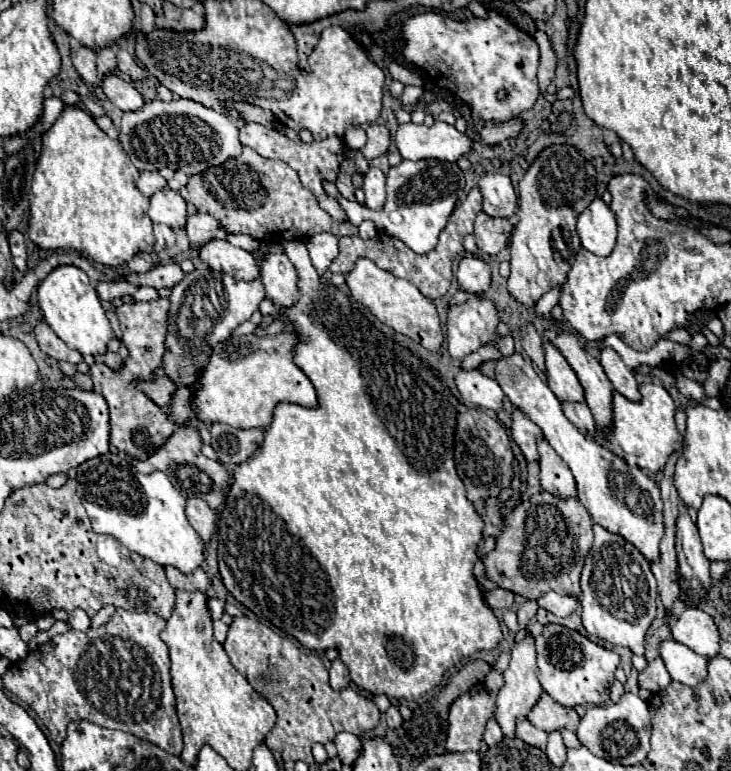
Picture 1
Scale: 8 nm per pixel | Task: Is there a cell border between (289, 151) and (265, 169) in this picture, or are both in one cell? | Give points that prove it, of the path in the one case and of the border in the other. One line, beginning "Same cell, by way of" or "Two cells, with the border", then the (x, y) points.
Two cells, with the border (242, 146), (251, 147), (251, 149), (254, 149), (259, 155), (267, 159), (284, 161), (291, 169), (297, 171), (301, 183), (307, 188)

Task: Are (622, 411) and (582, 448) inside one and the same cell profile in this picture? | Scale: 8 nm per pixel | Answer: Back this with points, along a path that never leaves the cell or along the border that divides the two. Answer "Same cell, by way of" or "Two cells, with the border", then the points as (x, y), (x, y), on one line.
Two cells, with the border (587, 435), (588, 438), (600, 443), (611, 453), (620, 457), (627, 465), (637, 466), (639, 469), (646, 470), (648, 474), (654, 475)

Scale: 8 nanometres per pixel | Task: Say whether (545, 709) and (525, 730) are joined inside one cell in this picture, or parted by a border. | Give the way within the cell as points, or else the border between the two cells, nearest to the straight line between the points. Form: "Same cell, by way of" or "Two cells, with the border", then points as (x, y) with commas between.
Two cells, with the border (527, 718), (535, 727), (538, 727), (539, 729), (546, 731), (548, 734)

